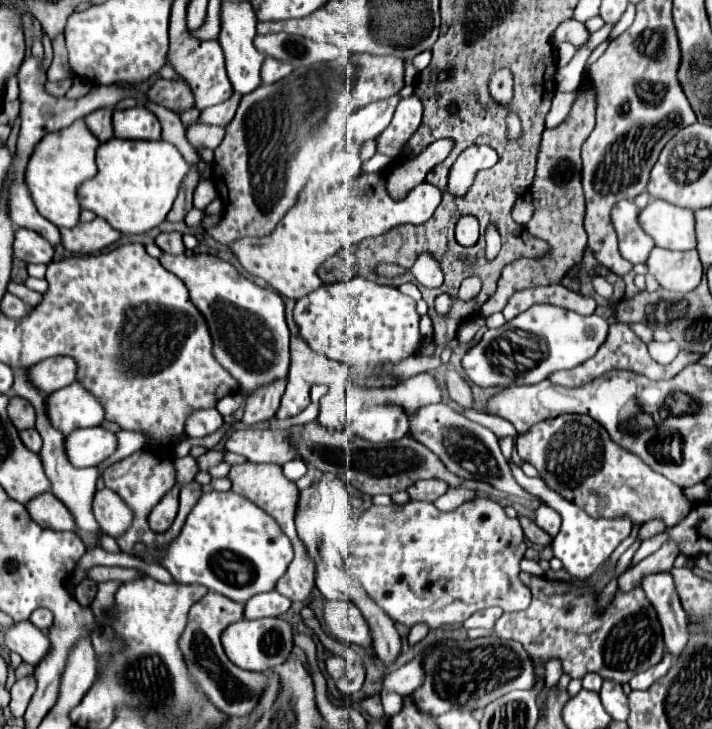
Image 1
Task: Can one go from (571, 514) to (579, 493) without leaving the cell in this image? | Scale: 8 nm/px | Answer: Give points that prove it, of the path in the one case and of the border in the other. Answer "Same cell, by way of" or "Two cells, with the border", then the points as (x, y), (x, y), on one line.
Two cells, with the border (538, 476), (553, 491), (565, 496), (565, 499), (571, 500), (571, 503), (576, 503), (577, 507), (584, 509), (592, 518), (629, 518)

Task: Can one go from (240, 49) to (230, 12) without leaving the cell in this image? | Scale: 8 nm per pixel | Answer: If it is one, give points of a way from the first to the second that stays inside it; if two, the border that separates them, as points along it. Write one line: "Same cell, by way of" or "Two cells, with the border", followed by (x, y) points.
Same cell, by way of (237, 31)

